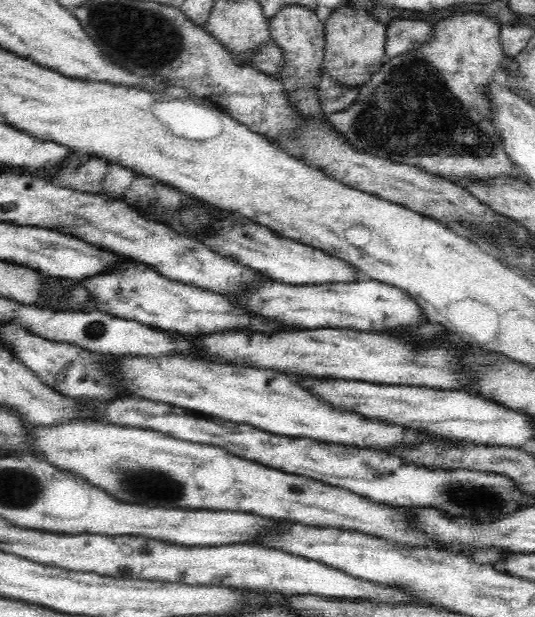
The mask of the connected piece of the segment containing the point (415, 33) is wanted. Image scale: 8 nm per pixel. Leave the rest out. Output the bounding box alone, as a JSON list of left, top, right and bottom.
[386,18,434,58]

